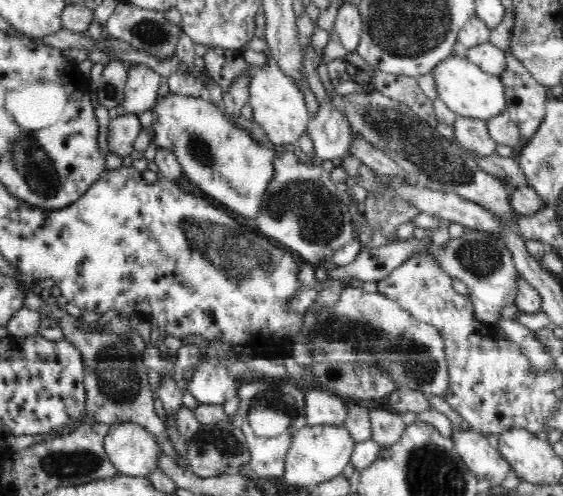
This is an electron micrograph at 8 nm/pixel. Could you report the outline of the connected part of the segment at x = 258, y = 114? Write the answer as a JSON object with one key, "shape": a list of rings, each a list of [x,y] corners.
{"shape":[[[269,56],[266,65],[257,70],[249,85],[249,102],[254,121],[265,130],[274,146],[293,143],[300,136],[307,134],[309,114],[305,107],[305,96],[299,86],[287,74],[280,70],[278,63]]]}

